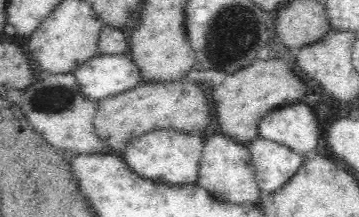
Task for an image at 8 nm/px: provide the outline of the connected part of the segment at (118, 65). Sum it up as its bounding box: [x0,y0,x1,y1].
[73,52,142,101]

